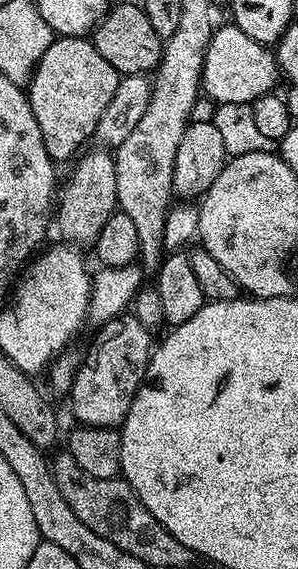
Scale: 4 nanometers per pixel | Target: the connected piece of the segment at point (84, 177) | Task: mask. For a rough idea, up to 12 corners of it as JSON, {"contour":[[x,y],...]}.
{"contour":[[88,152],[63,181],[54,228],[95,245],[118,212],[116,157]]}

